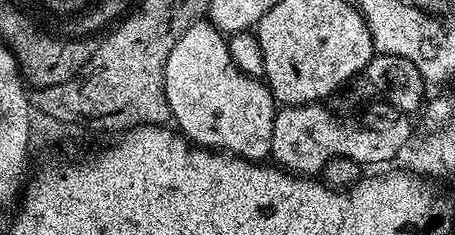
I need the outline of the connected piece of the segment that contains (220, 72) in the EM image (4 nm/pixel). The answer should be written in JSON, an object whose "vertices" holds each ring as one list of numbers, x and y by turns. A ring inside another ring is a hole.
{"vertices":[[199,20,185,27,178,39,173,39,170,55,164,72,166,103,170,106,170,118,183,138,196,146,213,148,227,154,237,154,240,158,266,160,272,148,272,124,276,113,274,96,262,78,253,78,232,62,226,47,227,39,221,30,210,25,209,21]]}

